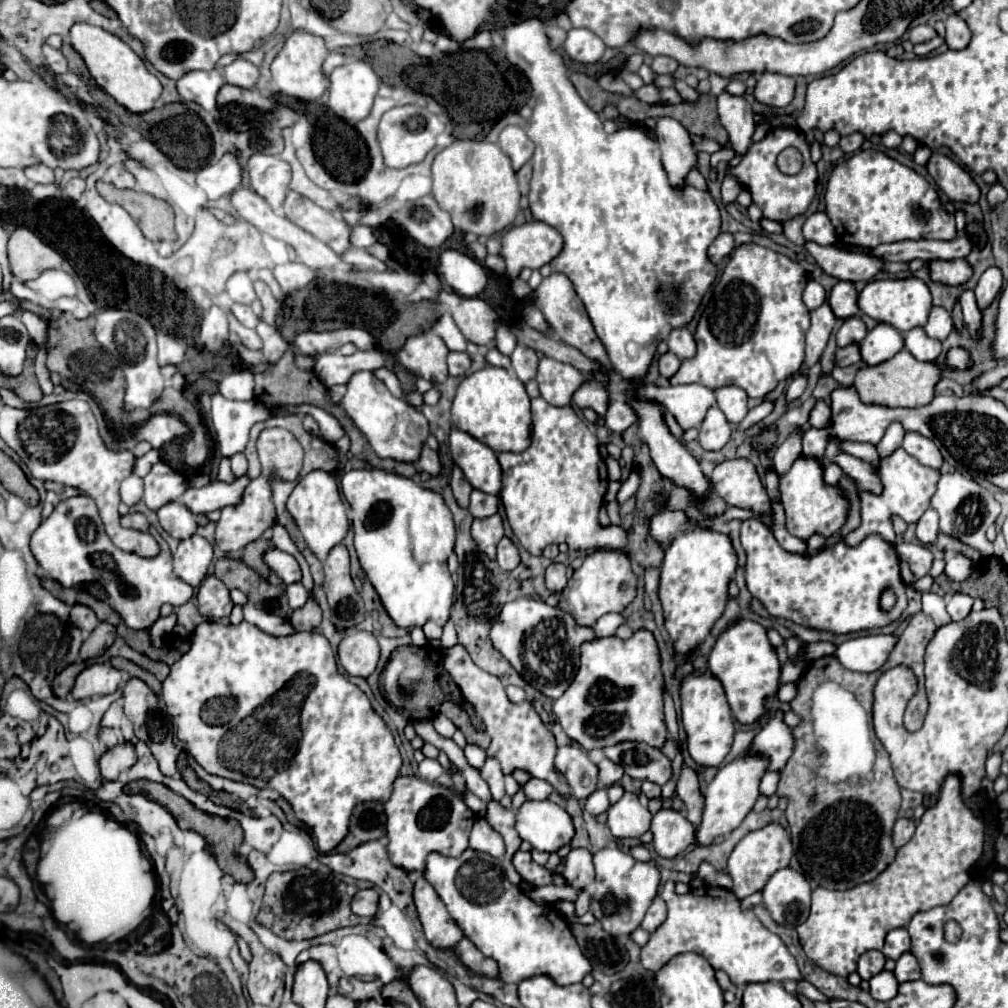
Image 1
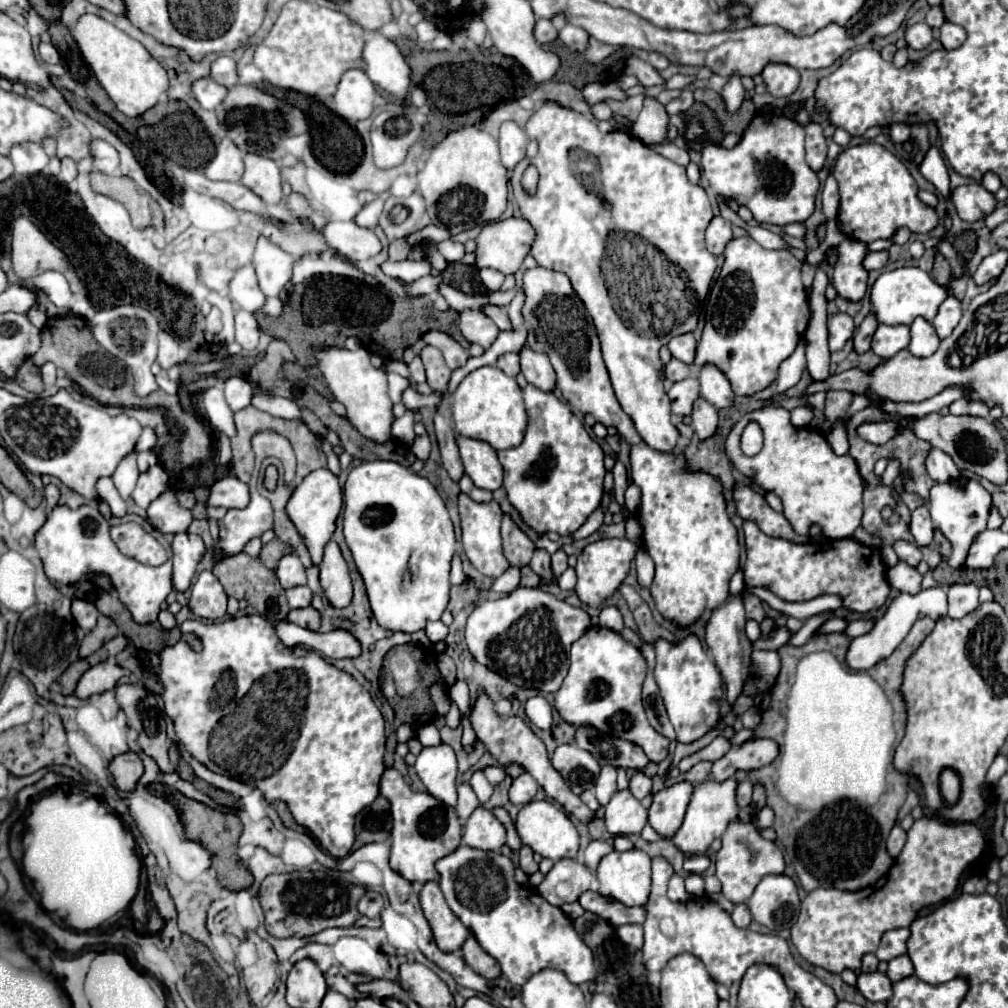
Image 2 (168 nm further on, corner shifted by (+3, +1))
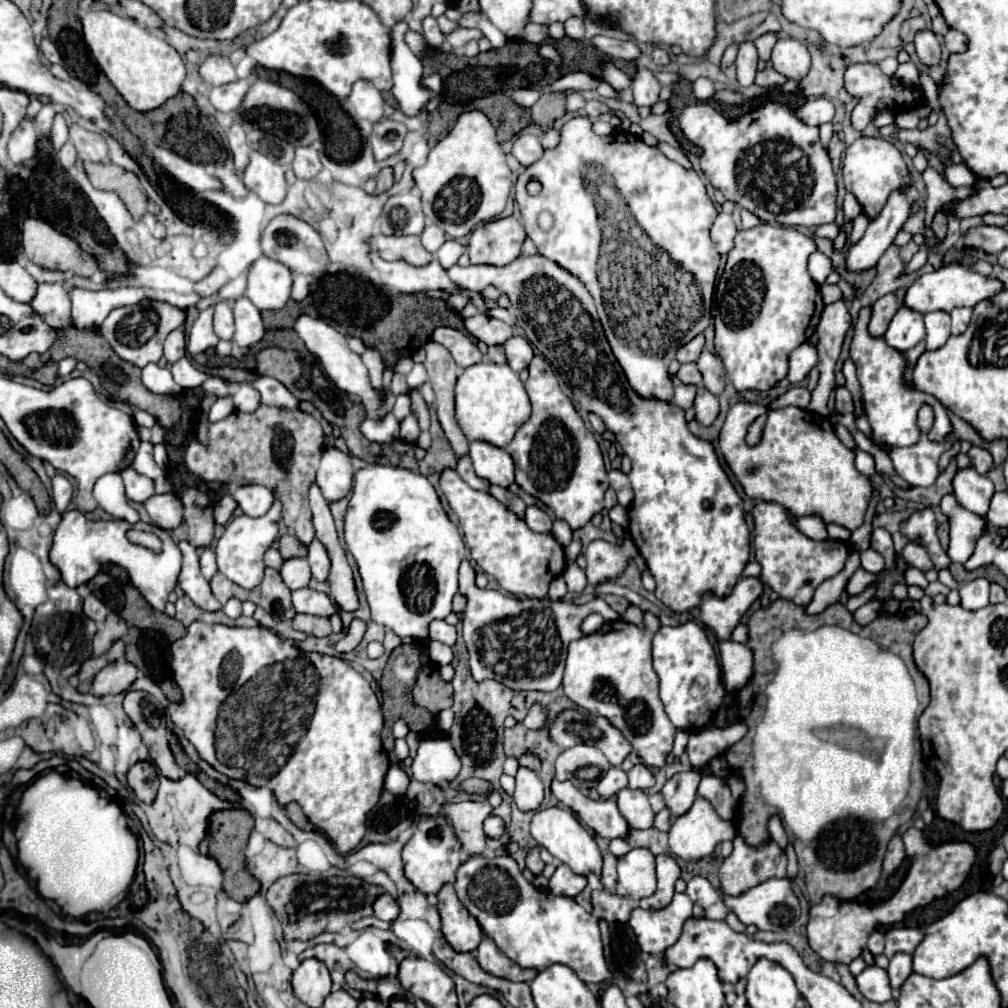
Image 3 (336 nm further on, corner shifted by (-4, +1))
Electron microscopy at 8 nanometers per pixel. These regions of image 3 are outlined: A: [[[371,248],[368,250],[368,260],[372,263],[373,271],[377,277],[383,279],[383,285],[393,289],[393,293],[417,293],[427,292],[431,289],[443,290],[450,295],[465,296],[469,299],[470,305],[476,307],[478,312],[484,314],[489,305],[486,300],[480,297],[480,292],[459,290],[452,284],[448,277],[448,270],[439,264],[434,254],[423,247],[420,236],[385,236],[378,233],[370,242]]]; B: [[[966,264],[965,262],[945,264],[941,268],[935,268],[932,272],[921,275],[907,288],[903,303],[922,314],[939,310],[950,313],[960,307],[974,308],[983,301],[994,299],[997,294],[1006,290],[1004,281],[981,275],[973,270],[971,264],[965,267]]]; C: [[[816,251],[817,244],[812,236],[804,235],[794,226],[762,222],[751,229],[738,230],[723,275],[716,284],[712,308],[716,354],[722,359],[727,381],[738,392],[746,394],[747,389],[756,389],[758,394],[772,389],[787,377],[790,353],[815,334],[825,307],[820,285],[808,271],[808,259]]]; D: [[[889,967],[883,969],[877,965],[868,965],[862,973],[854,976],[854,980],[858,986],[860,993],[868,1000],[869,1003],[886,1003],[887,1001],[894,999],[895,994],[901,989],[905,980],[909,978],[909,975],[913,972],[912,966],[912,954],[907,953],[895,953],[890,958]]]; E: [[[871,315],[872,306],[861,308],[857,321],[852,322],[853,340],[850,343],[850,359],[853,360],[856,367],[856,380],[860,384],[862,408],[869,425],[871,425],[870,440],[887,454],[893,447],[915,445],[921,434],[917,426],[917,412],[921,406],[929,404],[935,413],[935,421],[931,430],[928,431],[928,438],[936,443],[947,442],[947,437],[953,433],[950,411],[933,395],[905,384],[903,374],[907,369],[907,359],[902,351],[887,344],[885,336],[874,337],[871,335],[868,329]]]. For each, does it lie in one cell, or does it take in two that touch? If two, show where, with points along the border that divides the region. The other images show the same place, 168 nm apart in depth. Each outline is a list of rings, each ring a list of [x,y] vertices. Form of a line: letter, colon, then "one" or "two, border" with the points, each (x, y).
A: two, border (371, 248), (373, 247), (387, 260), (400, 259), (414, 266), (422, 266), (434, 258)
B: one
C: one
D: two, border (886, 970), (887, 984), (895, 993)
E: one

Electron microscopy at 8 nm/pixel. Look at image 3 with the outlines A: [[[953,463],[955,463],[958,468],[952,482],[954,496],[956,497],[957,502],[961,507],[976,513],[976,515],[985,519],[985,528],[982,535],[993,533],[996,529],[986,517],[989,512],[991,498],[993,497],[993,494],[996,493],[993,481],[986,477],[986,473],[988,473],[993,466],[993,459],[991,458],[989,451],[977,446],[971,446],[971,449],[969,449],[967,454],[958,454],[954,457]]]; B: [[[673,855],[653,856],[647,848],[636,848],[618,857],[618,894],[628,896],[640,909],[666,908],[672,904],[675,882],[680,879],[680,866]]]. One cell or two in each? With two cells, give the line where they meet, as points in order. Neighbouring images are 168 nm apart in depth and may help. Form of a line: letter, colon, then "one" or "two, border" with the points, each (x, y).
A: two, border (958, 470), (970, 466), (985, 476)
B: two, border (656, 856), (654, 858), (655, 889), (651, 894), (633, 901)

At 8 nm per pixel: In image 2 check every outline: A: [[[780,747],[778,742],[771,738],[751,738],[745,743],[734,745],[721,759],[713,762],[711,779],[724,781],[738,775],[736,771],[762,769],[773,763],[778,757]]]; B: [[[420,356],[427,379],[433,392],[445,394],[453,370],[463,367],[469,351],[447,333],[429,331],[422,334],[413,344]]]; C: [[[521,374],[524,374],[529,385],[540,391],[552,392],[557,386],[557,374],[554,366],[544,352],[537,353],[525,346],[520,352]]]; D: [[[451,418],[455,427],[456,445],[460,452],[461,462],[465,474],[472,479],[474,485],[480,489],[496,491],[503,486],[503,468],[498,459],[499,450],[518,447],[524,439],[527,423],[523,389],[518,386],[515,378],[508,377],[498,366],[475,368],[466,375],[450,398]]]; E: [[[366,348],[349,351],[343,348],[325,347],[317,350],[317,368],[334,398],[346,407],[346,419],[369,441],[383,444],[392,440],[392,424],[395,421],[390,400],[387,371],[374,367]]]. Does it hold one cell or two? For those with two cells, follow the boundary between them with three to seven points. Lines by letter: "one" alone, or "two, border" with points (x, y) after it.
A: one
B: two, border (417, 352), (427, 343), (432, 344), (440, 351), (445, 364), (452, 370)
C: one
D: two, border (457, 434), (483, 440), (497, 451)
E: one

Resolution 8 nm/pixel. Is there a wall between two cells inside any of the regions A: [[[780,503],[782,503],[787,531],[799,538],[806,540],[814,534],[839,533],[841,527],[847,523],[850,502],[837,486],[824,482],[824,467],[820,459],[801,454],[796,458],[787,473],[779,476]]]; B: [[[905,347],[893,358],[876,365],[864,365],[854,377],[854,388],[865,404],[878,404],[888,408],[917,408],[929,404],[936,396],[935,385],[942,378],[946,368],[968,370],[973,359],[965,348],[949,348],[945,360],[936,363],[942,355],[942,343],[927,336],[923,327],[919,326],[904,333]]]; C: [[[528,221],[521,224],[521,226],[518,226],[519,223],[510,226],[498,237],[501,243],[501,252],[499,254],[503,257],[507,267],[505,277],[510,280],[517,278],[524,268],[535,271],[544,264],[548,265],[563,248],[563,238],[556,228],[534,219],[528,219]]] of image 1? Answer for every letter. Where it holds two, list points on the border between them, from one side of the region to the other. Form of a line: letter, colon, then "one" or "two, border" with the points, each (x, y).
A: one
B: two, border (904, 349), (907, 349), (921, 361), (935, 361)
C: one

